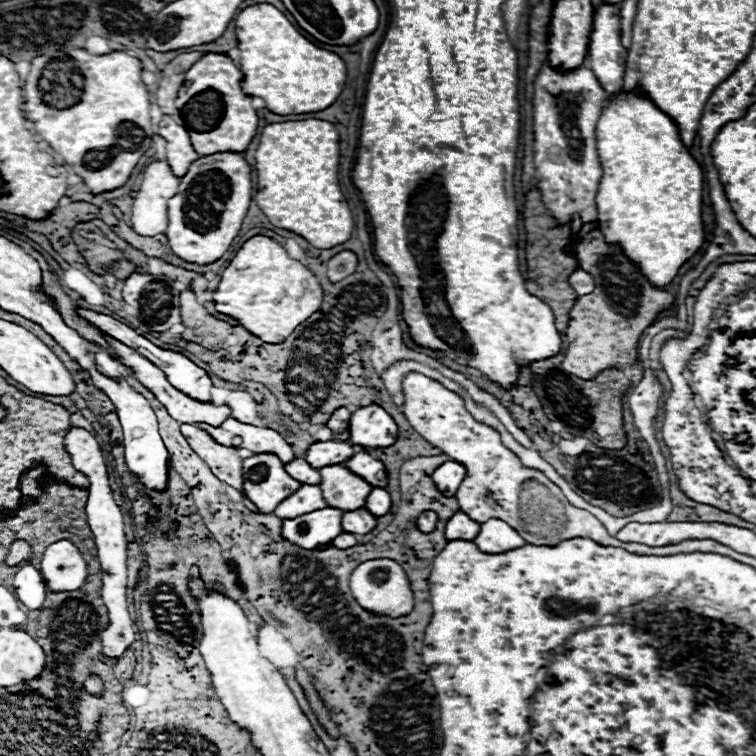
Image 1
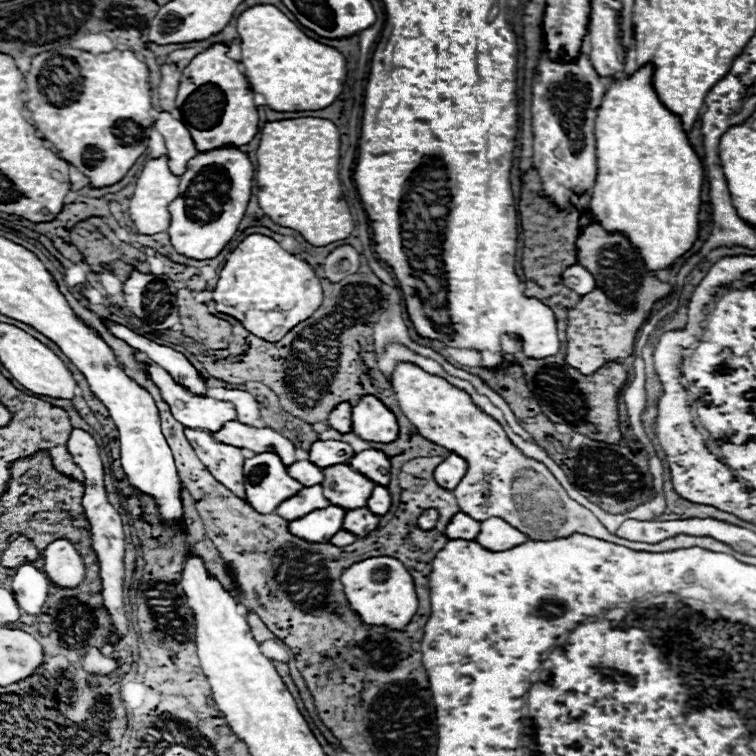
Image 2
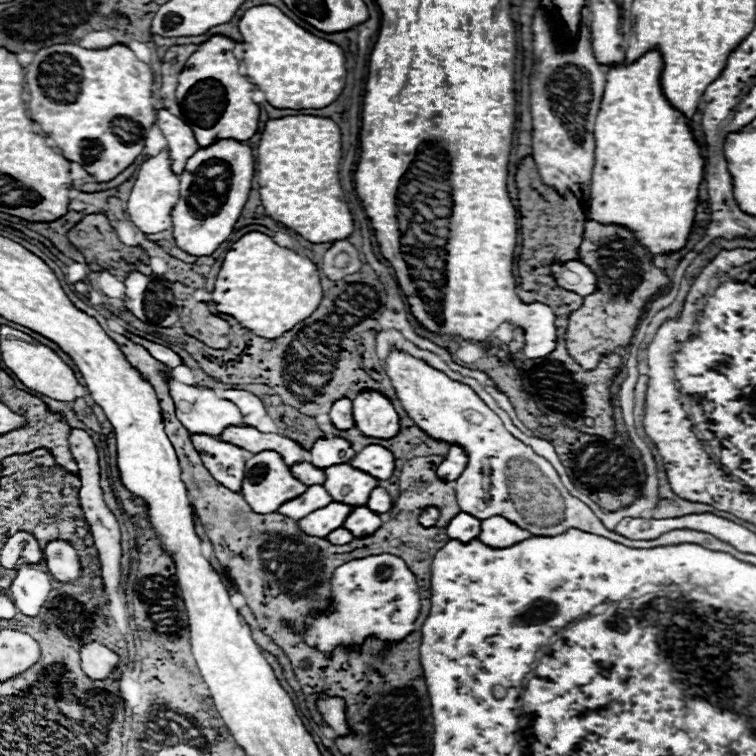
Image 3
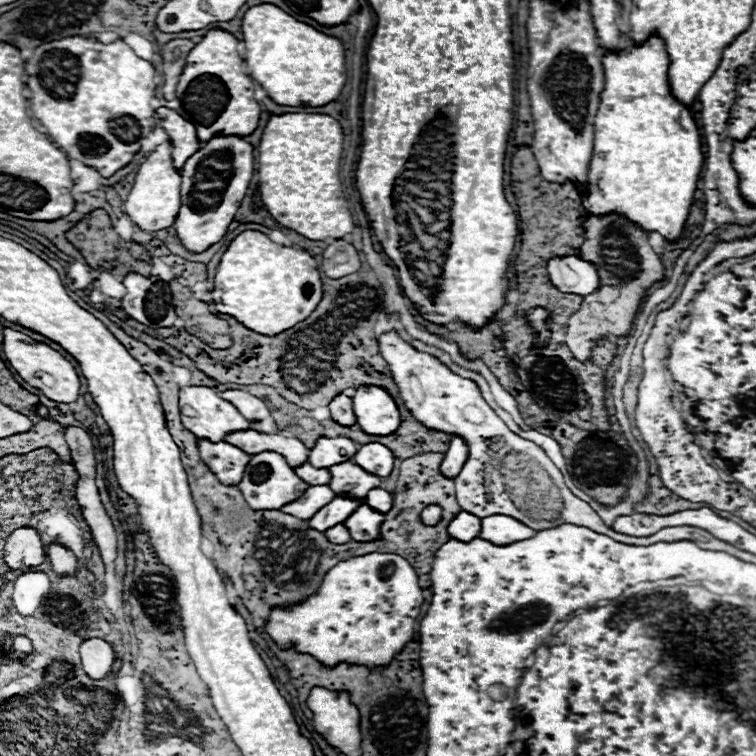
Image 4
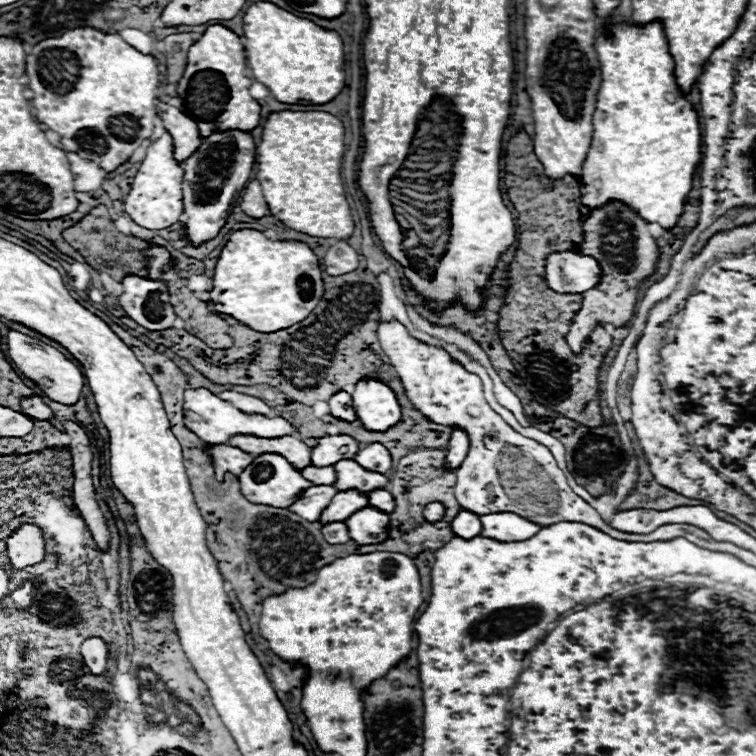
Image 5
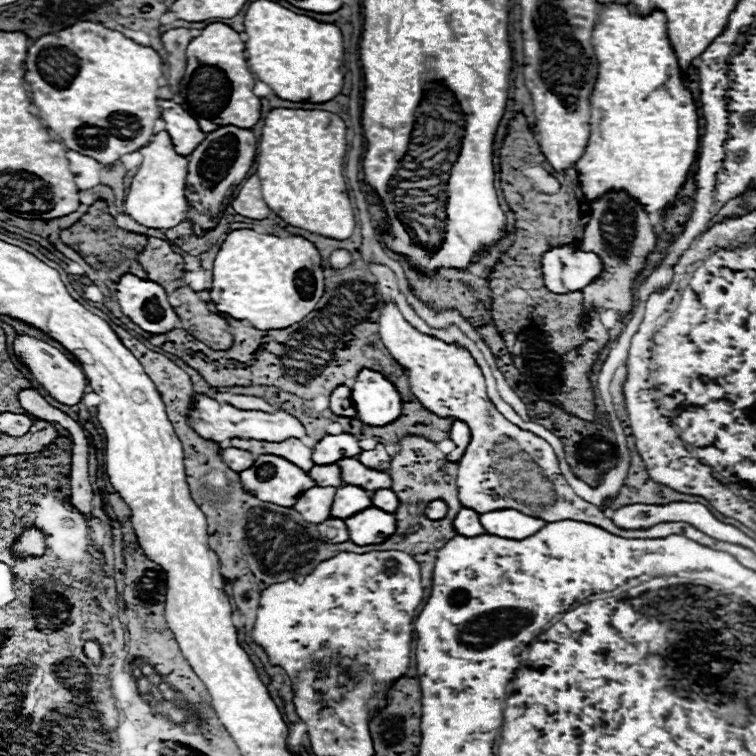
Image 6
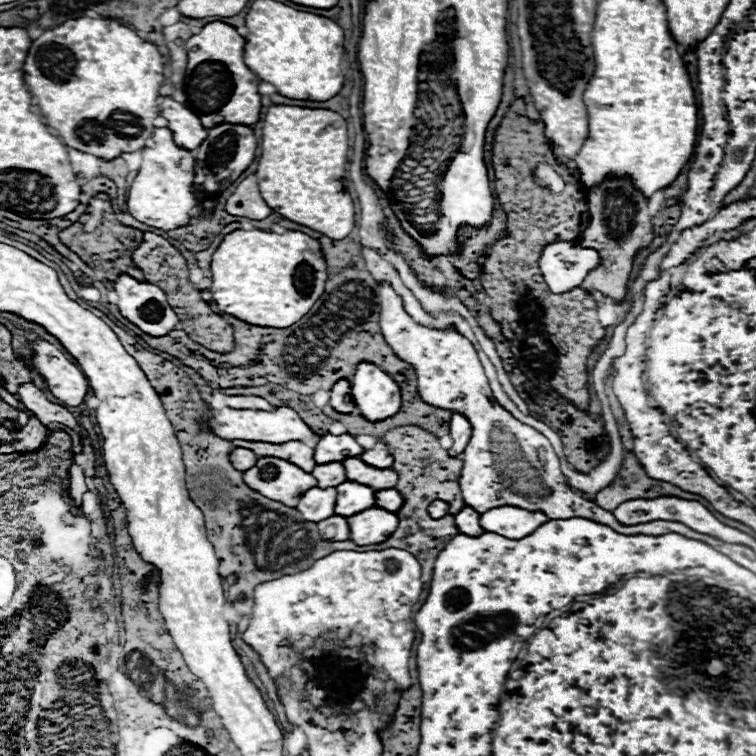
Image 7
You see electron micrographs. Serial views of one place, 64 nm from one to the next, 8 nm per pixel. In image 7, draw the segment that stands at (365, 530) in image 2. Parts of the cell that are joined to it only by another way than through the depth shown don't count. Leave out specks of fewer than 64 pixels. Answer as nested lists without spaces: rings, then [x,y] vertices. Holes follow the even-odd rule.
[[[374,506],[350,516],[348,526],[350,540],[358,546],[380,544],[398,528],[398,516],[394,512],[386,512],[384,508]]]

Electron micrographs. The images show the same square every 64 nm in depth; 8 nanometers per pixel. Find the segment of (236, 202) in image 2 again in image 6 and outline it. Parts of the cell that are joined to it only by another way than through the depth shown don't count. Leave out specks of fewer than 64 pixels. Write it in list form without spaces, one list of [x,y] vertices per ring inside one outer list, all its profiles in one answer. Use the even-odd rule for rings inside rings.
[[[224,126],[214,132],[208,132],[202,144],[188,156],[188,180],[186,180],[186,194],[190,208],[196,210],[194,214],[194,230],[202,234],[204,230],[216,226],[230,192],[230,186],[236,186],[244,180],[250,166],[256,158],[256,138],[252,130],[244,130],[238,126]]]

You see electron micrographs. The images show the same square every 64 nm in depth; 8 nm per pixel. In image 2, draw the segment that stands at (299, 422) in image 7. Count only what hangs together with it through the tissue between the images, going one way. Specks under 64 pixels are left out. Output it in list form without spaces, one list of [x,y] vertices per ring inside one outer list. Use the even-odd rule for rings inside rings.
[[[150,364],[148,372],[156,386],[160,388],[162,398],[170,404],[172,416],[186,428],[218,432],[218,428],[226,424],[226,420],[236,420],[234,404],[188,392],[158,364]]]

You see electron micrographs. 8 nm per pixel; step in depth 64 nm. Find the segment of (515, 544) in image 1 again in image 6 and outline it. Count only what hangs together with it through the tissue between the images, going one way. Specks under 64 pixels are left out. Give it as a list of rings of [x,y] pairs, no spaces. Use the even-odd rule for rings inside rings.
[[[504,508],[504,510],[482,514],[480,524],[484,526],[486,534],[496,534],[508,540],[522,540],[538,532],[546,522],[542,518],[526,516],[514,508]]]

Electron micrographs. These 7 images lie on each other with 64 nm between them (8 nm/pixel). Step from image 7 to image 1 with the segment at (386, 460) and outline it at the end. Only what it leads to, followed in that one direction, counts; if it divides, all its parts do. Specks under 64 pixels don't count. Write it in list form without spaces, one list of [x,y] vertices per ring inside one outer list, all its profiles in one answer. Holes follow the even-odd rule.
[[[366,450],[354,454],[350,460],[344,462],[346,468],[350,468],[354,474],[362,476],[368,484],[374,484],[374,488],[386,488],[388,484],[388,476],[386,476],[386,466],[382,464],[382,460],[372,458]]]

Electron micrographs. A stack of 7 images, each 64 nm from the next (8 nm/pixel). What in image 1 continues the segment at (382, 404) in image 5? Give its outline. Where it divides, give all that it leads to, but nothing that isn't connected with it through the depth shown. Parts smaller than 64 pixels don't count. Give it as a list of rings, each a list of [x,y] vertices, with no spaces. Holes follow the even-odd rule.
[[[368,404],[350,416],[350,440],[362,446],[392,446],[398,436],[394,418],[378,404]]]

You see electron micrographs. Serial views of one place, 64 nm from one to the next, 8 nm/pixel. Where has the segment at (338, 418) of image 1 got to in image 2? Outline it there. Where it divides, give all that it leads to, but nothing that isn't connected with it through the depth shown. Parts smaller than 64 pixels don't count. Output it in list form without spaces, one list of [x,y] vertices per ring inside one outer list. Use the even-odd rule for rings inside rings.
[[[346,402],[338,404],[334,408],[334,412],[330,412],[330,416],[328,416],[328,426],[338,430],[340,434],[350,432],[352,430],[352,416],[350,414],[352,414],[352,406],[350,404],[346,404]]]

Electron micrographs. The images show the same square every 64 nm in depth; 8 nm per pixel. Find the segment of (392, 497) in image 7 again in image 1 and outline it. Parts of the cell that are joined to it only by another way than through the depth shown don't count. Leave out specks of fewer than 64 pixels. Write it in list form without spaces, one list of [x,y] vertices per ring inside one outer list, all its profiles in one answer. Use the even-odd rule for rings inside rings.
[[[372,488],[364,506],[370,508],[370,512],[374,512],[374,516],[382,516],[390,510],[390,494],[384,488]]]

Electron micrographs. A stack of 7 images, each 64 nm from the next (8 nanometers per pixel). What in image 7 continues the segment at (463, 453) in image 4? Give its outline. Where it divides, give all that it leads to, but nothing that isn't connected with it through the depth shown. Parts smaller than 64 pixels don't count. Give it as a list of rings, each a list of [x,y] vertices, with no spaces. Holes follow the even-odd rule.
[[[452,412],[452,420],[450,420],[450,438],[454,440],[452,448],[448,450],[450,456],[458,456],[460,452],[464,452],[468,440],[470,440],[470,422],[466,420],[466,416],[458,414],[458,412]]]

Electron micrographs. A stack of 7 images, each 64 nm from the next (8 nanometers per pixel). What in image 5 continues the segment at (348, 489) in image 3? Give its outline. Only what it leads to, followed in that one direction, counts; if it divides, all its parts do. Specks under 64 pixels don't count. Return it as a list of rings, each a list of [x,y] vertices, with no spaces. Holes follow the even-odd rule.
[[[340,460],[338,464],[334,464],[334,470],[338,474],[336,484],[334,484],[338,490],[354,488],[354,490],[368,494],[372,490],[386,488],[390,484],[386,474],[364,470],[356,460]]]

